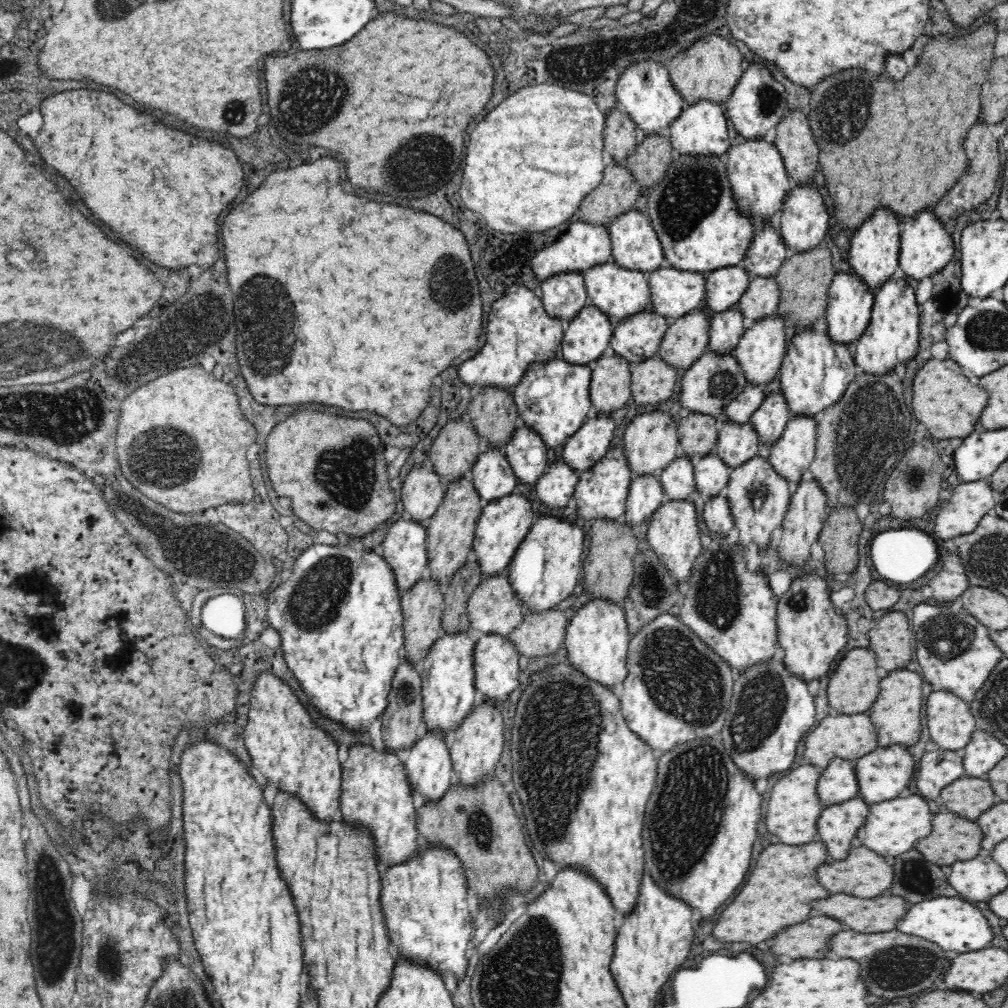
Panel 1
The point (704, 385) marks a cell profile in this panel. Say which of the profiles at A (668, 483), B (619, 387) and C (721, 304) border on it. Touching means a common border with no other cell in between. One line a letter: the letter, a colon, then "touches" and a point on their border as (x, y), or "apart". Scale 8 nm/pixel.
A: apart
B: apart
C: apart

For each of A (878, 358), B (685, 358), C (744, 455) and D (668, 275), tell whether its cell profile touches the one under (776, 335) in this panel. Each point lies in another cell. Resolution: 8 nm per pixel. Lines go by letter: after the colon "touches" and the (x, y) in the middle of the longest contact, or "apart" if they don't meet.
A: apart
B: apart
C: apart
D: apart

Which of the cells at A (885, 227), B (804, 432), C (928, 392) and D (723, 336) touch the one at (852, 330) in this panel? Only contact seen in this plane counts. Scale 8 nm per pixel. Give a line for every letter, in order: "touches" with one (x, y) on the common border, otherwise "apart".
A: touches (863, 281)
B: apart
C: apart
D: apart

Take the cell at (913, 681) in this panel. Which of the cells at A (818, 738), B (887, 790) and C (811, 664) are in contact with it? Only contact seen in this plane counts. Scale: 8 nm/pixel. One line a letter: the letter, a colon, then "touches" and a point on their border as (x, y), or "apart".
A: touches (875, 729)
B: touches (893, 744)
C: apart

